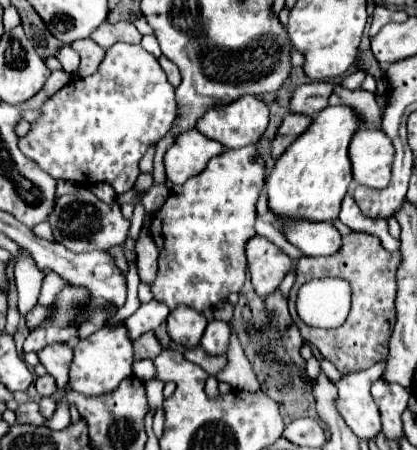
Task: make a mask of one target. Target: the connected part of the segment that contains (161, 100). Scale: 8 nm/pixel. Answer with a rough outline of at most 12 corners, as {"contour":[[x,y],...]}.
{"contour":[[141,45],[39,109],[19,149],[55,179],[133,187],[177,119]]}

